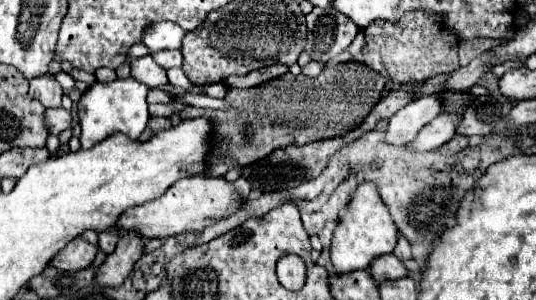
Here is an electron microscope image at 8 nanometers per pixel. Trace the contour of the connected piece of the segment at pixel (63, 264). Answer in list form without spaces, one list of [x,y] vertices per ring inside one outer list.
[[[75,237],[73,241],[69,241],[63,251],[59,251],[51,261],[49,265],[57,267],[57,269],[63,269],[63,271],[79,271],[79,269],[85,269],[93,263],[97,255],[97,245],[91,245],[89,241],[81,239],[81,237]]]

